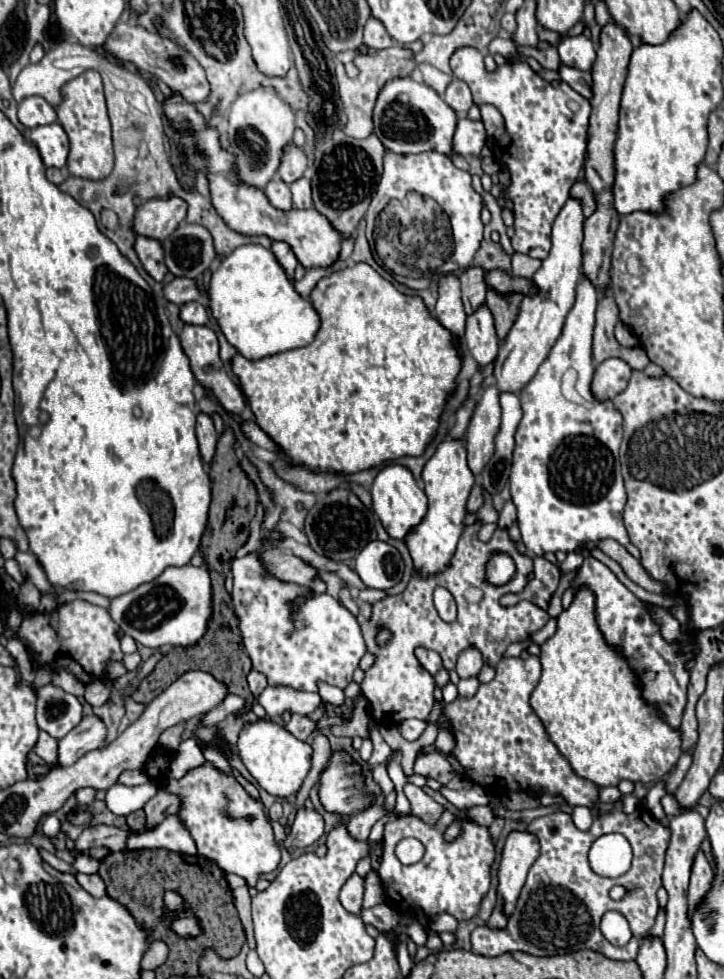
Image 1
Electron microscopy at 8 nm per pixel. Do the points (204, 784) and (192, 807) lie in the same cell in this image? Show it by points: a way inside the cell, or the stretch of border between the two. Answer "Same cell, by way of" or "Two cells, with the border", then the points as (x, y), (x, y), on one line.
Same cell, by way of (198, 795)

